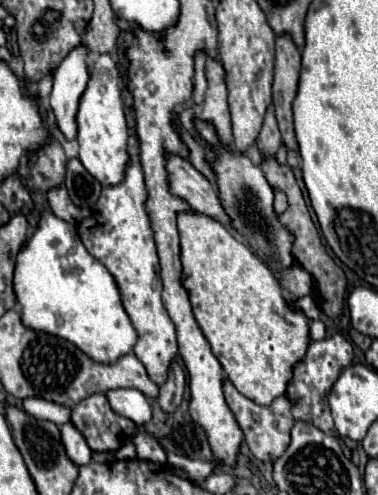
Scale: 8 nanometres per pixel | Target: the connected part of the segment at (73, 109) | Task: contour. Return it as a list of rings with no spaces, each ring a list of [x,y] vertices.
[[[86,44],[76,46],[58,66],[54,74],[54,88],[50,94],[50,106],[56,116],[56,124],[60,132],[70,140],[76,136],[76,114],[80,98],[86,90],[90,72],[88,72],[88,58],[90,50]]]

